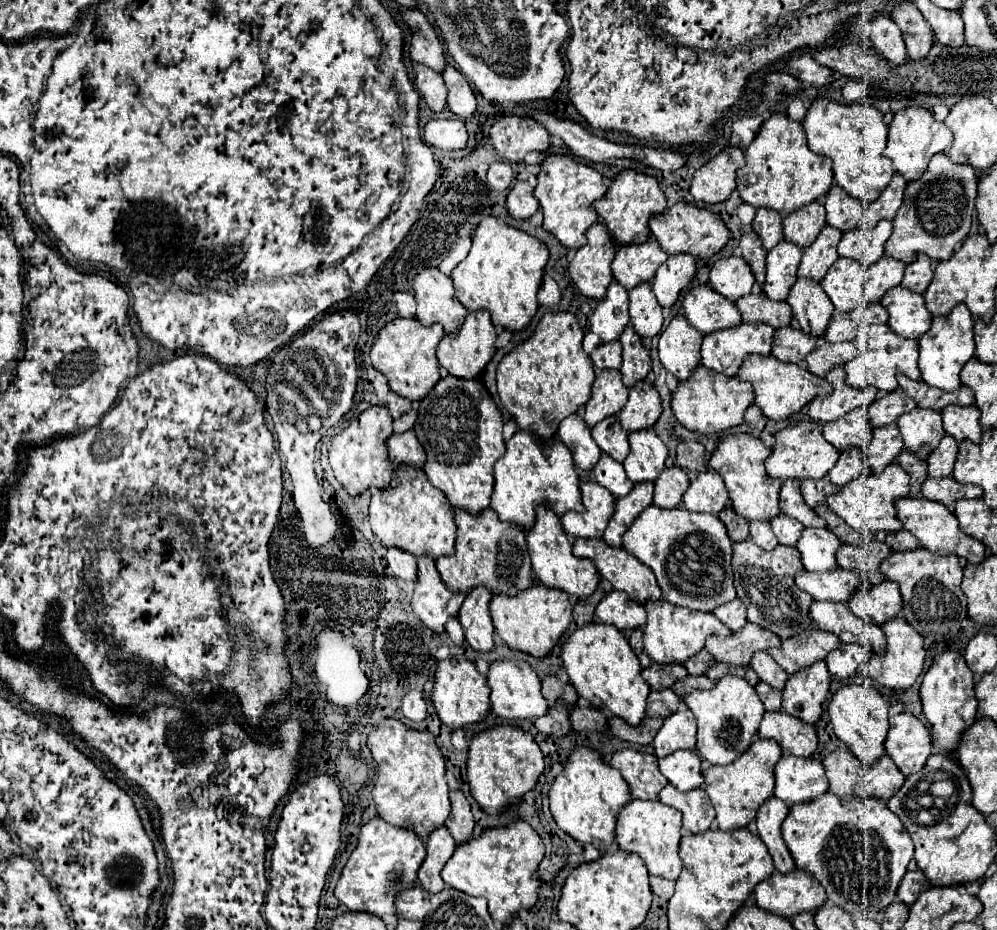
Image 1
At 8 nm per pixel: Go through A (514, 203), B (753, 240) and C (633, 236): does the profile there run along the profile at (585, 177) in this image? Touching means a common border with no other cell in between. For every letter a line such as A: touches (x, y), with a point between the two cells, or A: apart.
A: touches (536, 198)
B: apart
C: touches (594, 202)

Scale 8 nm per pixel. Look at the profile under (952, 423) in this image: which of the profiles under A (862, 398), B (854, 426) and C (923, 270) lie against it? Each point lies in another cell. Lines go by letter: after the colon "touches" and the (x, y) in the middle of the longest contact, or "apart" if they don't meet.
A: apart
B: apart
C: apart

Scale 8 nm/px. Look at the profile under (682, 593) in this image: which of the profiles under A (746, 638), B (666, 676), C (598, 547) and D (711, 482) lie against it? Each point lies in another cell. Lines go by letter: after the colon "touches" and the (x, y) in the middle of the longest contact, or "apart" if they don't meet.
A: apart
B: apart
C: touches (644, 565)
D: touches (697, 511)

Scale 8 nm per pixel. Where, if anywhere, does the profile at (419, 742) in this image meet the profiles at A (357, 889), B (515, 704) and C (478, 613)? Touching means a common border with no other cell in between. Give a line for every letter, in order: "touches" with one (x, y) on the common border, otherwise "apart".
A: touches (400, 827)
B: apart
C: apart

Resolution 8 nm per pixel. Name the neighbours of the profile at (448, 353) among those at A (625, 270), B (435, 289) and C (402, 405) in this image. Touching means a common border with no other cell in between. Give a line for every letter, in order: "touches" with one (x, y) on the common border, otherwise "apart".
A: apart
B: touches (460, 326)
C: apart

